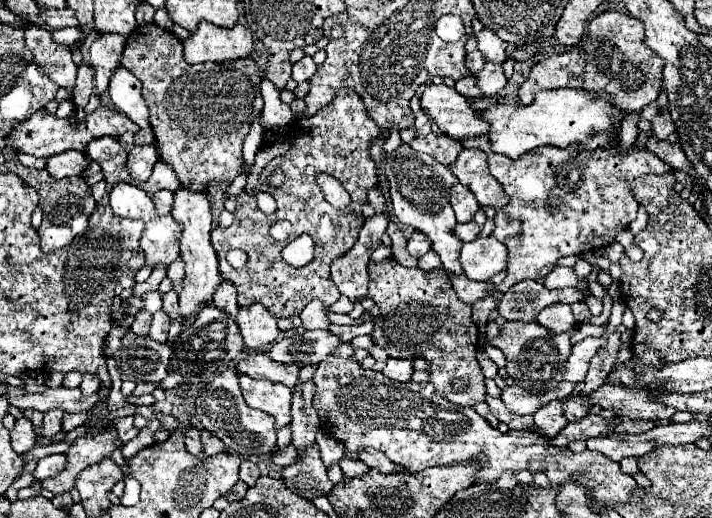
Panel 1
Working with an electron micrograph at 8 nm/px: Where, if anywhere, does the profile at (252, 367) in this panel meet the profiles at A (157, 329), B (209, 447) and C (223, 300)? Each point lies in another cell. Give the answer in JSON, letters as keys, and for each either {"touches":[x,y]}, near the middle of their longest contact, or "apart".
{"A":"apart","B":"apart","C":"apart"}

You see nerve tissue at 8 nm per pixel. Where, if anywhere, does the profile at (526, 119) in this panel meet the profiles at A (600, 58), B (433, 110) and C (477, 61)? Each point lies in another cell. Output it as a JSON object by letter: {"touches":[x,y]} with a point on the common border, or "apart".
{"A":{"touches":[577,88]},"B":{"touches":[485,121]},"C":"apart"}

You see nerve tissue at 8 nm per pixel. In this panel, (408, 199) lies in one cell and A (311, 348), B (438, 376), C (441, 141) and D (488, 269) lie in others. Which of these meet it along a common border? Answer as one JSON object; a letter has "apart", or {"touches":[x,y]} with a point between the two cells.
{"A":"apart","B":{"touches":[445,272]},"C":{"touches":[428,155]},"D":{"touches":[459,261]}}

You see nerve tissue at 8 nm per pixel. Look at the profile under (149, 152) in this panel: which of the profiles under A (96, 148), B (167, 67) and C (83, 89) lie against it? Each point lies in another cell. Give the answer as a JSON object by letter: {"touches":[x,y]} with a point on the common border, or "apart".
{"A":{"touches":[127,169]},"B":{"touches":[157,151]},"C":"apart"}

